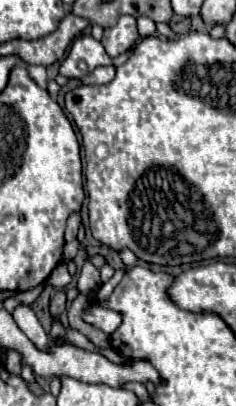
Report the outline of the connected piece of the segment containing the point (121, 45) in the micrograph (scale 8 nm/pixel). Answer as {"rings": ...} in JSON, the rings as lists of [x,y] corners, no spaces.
{"rings":[[[122,16],[118,20],[116,26],[104,30],[102,36],[102,44],[106,46],[106,52],[110,58],[116,58],[118,54],[122,54],[124,50],[128,50],[138,38],[136,32],[136,18],[132,16]]]}

